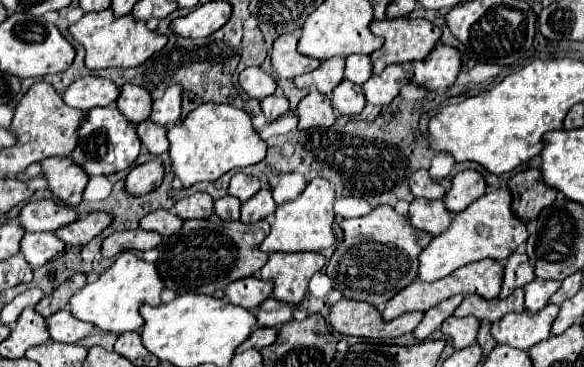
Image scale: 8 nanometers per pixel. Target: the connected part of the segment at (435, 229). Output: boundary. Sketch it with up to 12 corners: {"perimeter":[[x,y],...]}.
{"perimeter":[[415,199],[409,219],[417,229],[443,233],[453,213],[443,201]]}

